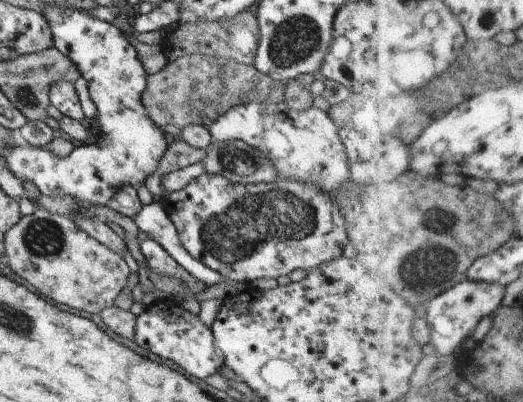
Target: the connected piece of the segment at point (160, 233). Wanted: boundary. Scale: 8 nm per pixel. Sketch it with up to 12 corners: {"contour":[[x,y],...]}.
{"contour":[[160,202],[133,219],[183,269],[208,286],[225,280],[189,255]]}

